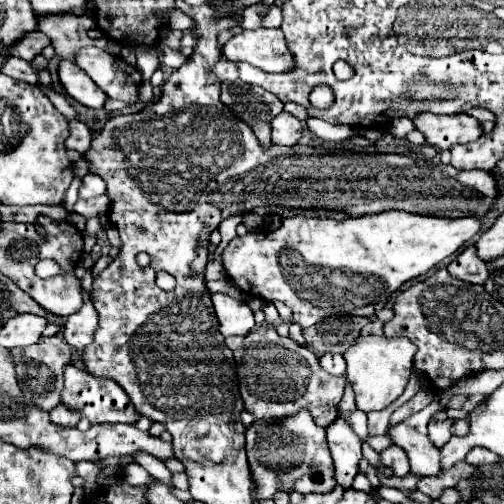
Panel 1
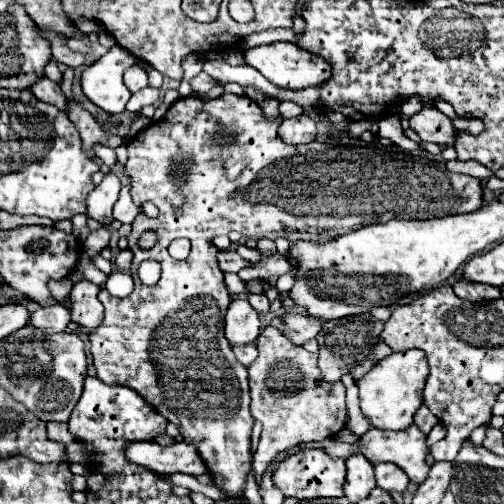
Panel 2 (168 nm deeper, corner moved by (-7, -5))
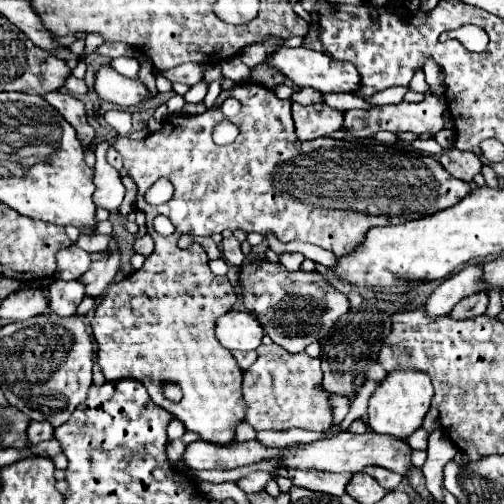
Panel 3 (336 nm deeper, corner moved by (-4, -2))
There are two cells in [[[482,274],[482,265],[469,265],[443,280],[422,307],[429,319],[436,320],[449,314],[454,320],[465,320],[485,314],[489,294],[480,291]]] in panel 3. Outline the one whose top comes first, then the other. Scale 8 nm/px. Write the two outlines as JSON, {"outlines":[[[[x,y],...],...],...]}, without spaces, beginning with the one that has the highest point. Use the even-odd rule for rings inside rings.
{"outlines":[[[[469,265],[456,275],[443,280],[422,307],[429,319],[436,320],[440,316],[448,315],[464,297],[479,292],[483,286],[482,274],[482,265]]],[[[479,291],[464,297],[459,303],[456,303],[449,315],[454,320],[473,319],[485,314],[488,305],[489,294]]]]}

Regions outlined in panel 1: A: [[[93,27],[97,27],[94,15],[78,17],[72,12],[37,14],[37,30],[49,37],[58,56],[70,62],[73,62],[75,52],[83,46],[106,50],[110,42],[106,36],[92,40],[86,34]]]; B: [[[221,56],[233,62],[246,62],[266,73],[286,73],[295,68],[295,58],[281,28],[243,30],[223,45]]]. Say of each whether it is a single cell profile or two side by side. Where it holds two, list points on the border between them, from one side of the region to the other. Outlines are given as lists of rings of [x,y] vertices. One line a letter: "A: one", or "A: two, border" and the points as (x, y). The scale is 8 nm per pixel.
A: one
B: one

